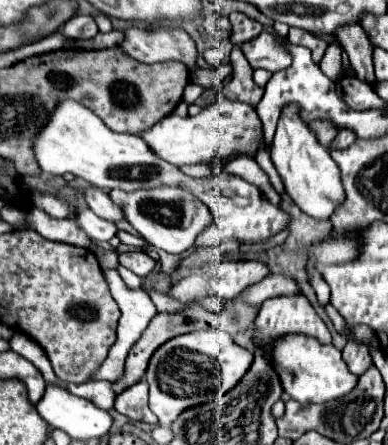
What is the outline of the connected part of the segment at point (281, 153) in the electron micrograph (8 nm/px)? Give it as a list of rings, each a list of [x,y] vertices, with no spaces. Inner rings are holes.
[[[285,105],[277,123],[277,133],[271,147],[271,159],[287,187],[289,197],[311,217],[329,219],[335,207],[345,199],[339,167],[331,159],[329,149],[319,143],[315,131],[301,119],[297,105]]]

